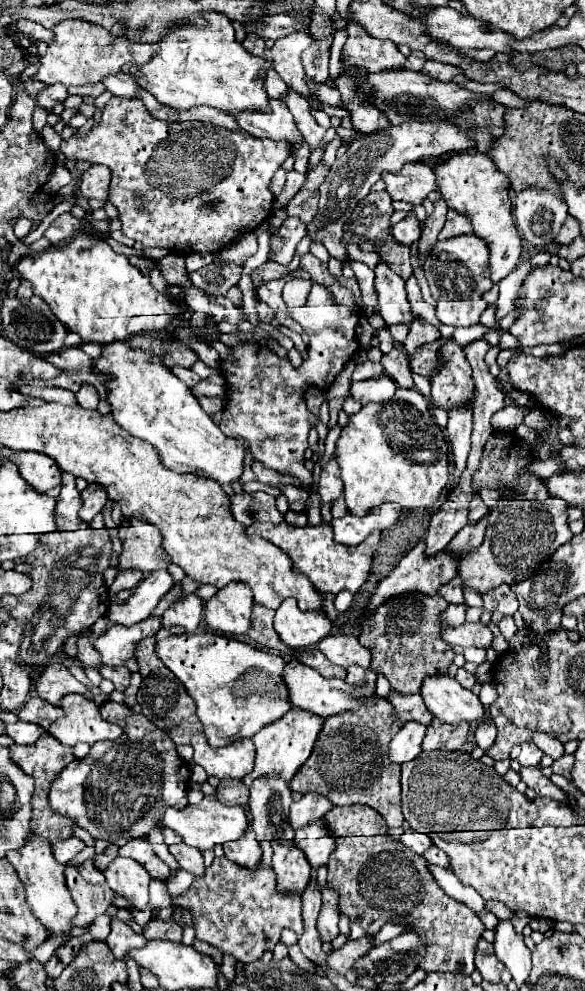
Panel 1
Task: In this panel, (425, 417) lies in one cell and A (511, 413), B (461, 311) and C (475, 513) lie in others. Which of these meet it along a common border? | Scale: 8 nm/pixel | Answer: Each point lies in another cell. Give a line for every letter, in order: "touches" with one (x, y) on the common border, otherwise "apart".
A: apart
B: apart
C: apart

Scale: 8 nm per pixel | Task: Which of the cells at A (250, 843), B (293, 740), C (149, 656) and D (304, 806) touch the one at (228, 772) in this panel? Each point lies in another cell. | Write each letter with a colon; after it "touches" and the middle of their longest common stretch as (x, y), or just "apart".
A: apart
B: touches (253, 760)
C: touches (195, 734)
D: apart

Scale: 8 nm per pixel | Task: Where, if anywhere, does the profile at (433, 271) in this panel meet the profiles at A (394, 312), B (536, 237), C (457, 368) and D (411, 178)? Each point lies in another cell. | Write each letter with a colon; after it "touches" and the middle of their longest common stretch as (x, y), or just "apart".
A: apart
B: apart
C: apart
D: apart

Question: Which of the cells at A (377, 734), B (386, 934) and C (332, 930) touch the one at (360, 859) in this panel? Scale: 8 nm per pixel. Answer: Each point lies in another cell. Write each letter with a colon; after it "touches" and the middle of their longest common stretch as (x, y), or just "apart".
A: touches (366, 806)
B: touches (392, 922)
C: touches (335, 893)

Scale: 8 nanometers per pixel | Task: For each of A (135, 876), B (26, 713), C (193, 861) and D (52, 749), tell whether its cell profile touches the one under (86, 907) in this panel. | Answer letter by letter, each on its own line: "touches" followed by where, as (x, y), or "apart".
A: touches (110, 888)
B: apart
C: apart
D: apart

